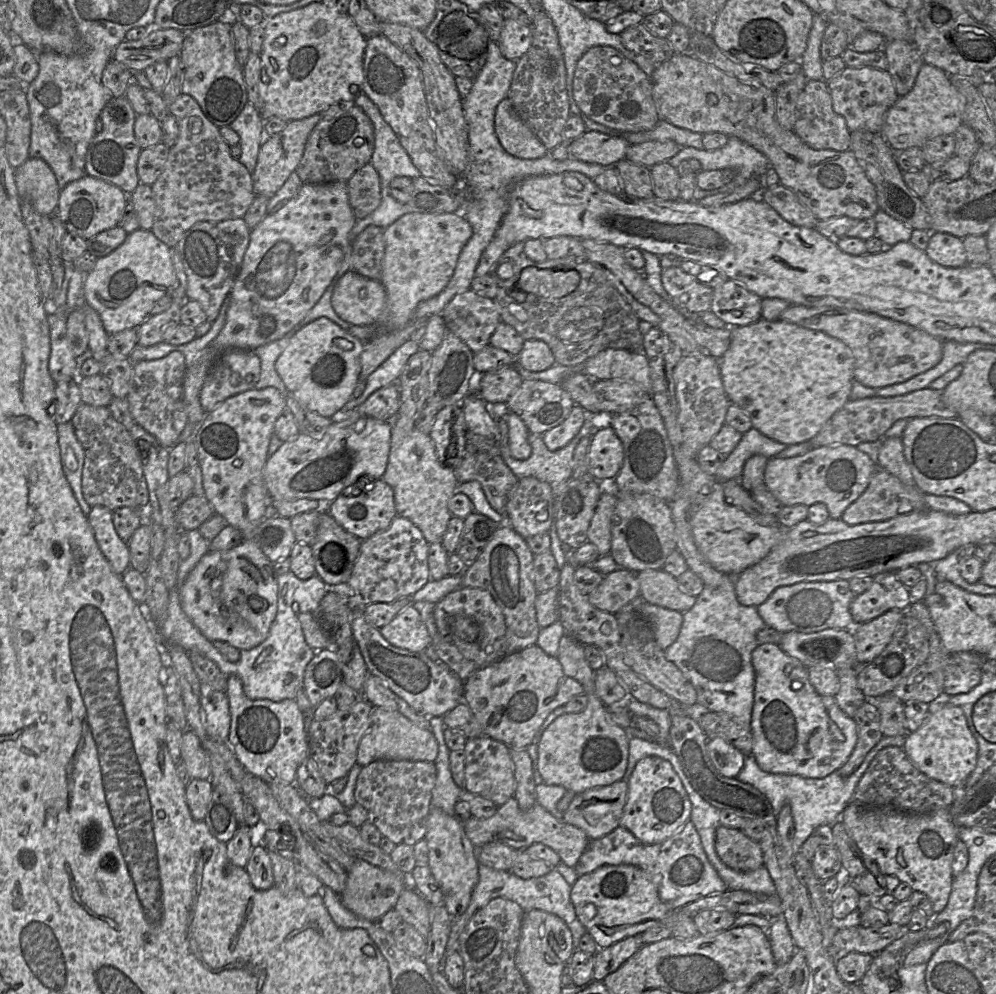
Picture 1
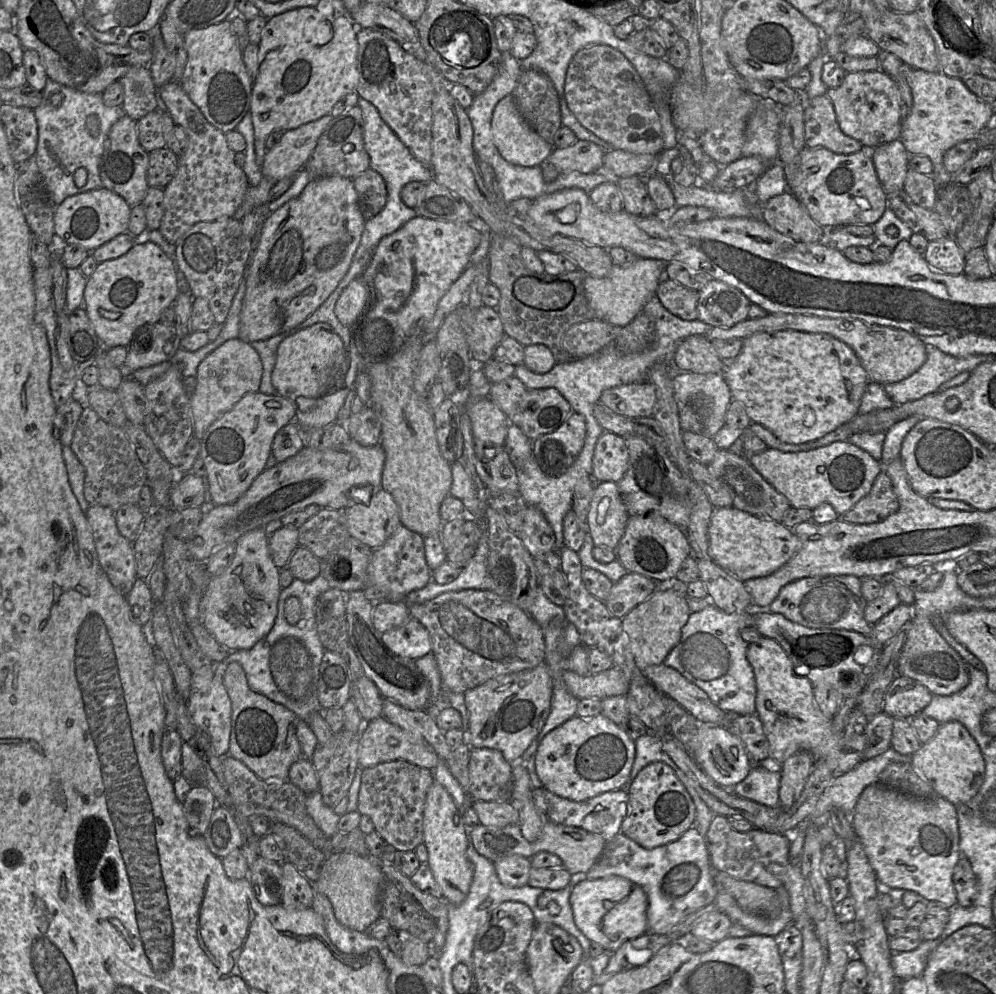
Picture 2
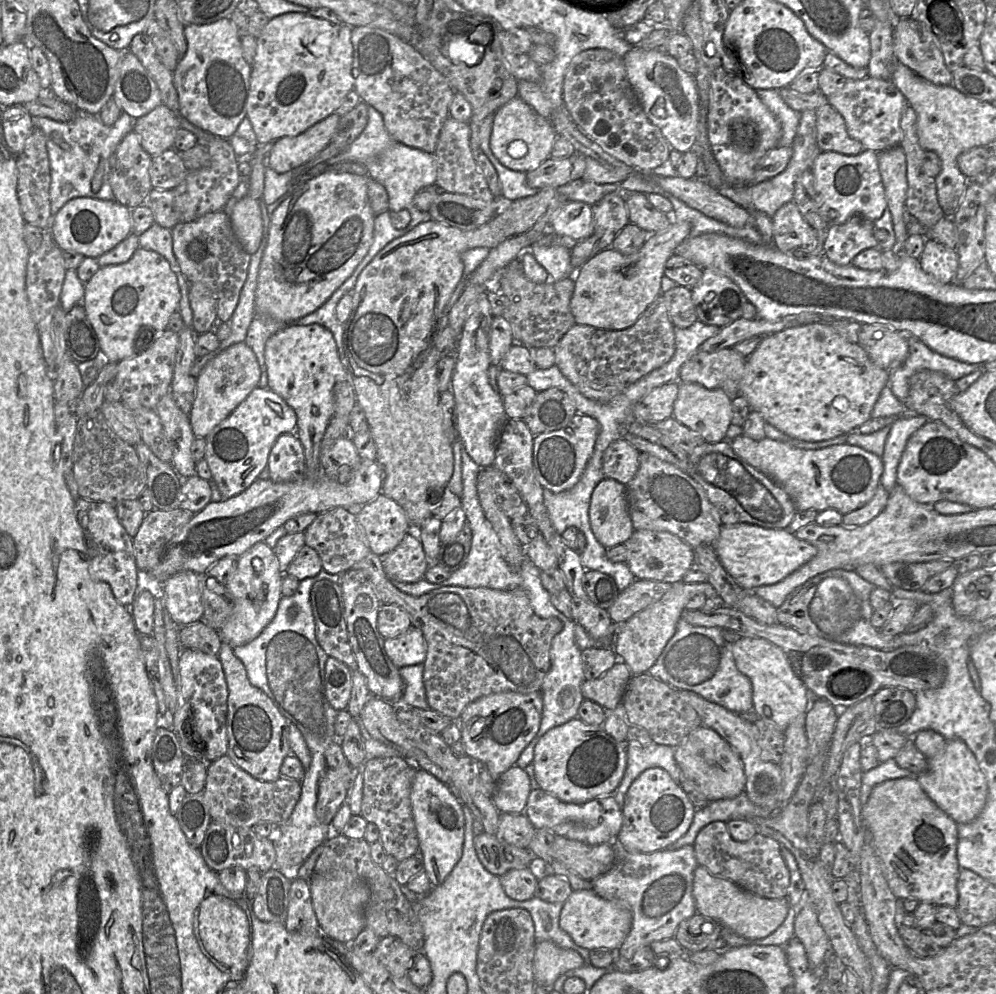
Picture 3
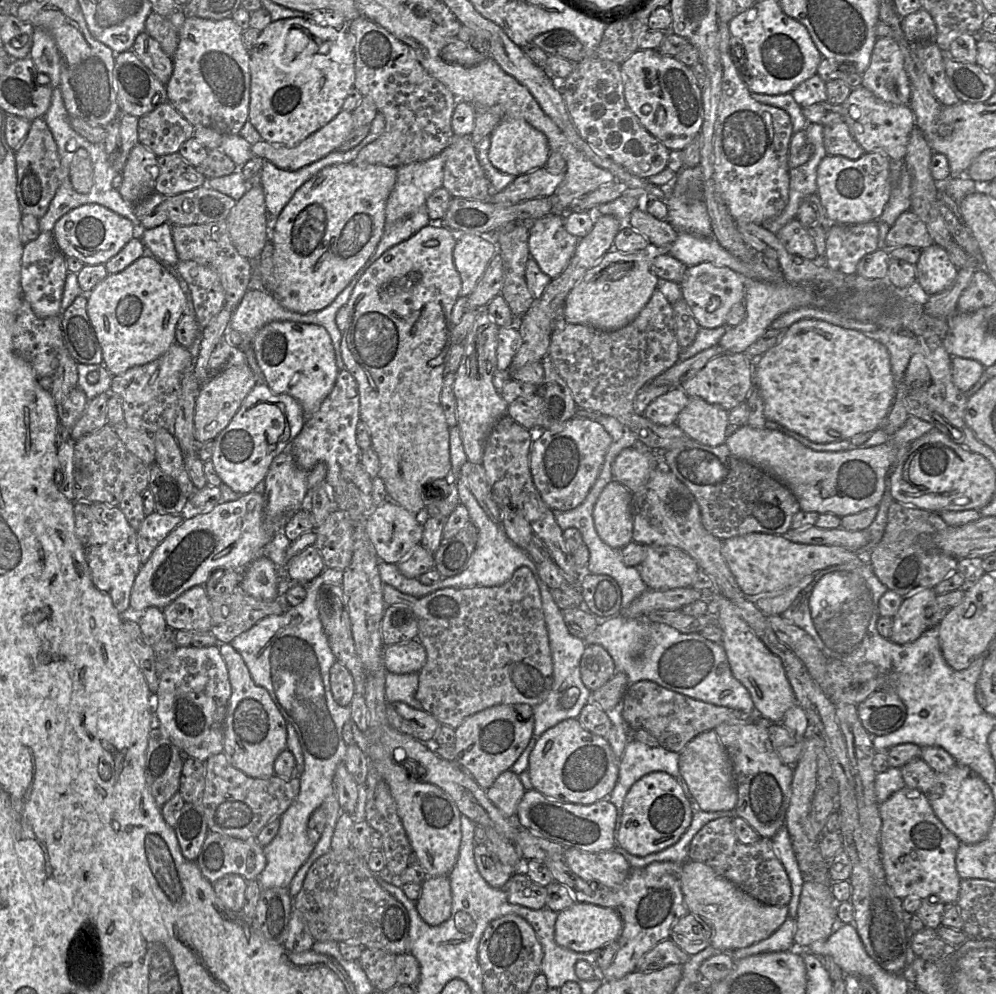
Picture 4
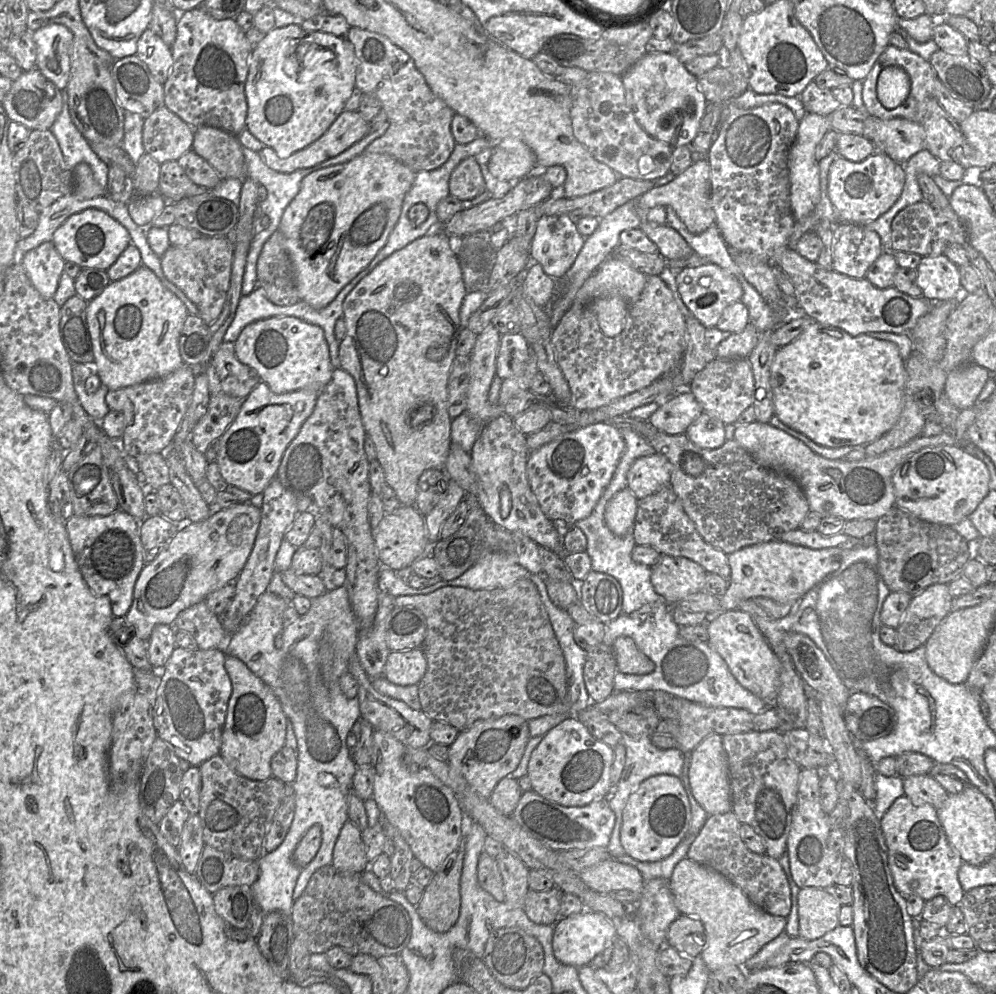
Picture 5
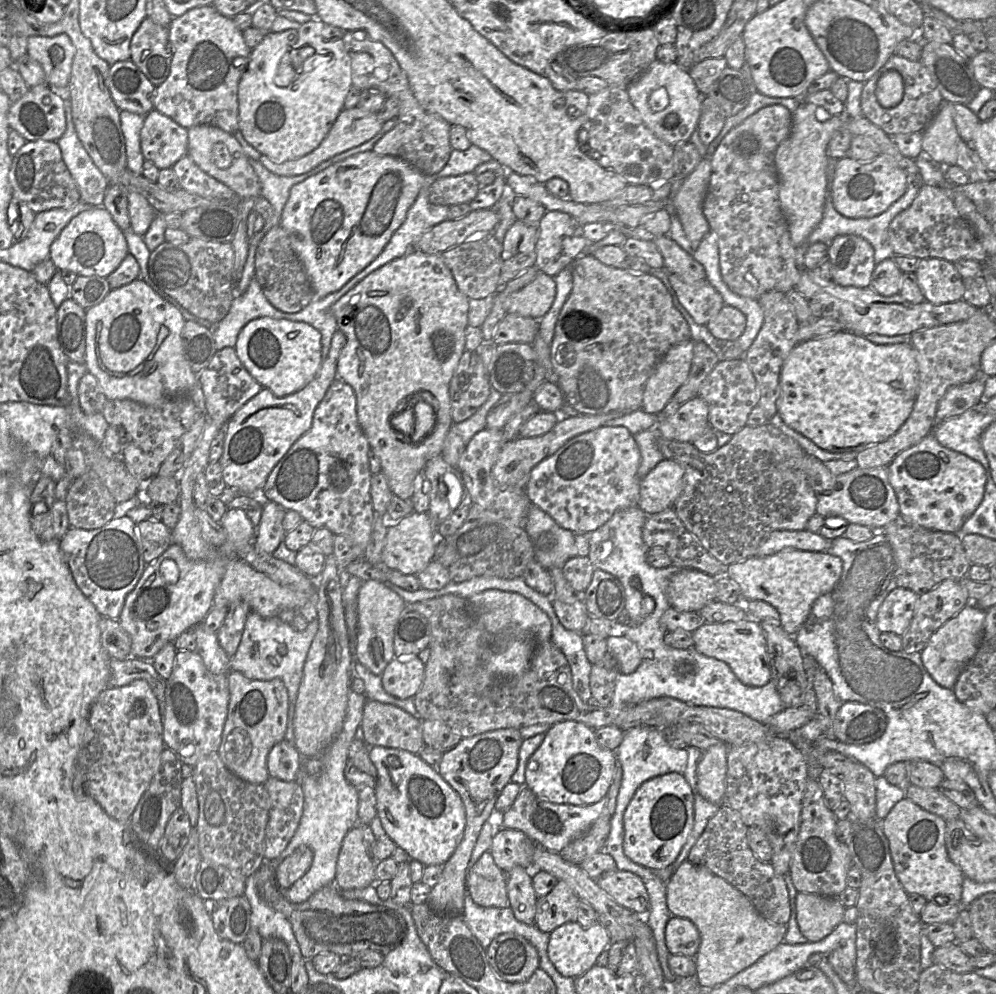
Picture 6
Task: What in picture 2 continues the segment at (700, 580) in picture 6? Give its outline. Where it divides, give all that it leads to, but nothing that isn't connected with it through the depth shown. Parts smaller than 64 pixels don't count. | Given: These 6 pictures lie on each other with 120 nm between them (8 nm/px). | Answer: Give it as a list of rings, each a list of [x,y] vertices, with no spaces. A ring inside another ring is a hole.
[[[650,512],[629,517],[616,555],[629,573],[641,574],[657,583],[671,583],[684,560],[691,555],[691,547],[684,529],[656,512]]]

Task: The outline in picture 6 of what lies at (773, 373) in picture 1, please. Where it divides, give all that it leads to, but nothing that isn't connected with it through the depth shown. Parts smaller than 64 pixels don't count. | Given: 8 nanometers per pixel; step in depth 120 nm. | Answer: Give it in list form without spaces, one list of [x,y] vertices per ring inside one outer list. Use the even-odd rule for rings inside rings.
[[[839,331],[798,343],[786,358],[780,375],[777,413],[786,425],[831,453],[861,452],[886,441],[910,416],[918,388],[916,352],[910,343],[875,344],[851,331]]]

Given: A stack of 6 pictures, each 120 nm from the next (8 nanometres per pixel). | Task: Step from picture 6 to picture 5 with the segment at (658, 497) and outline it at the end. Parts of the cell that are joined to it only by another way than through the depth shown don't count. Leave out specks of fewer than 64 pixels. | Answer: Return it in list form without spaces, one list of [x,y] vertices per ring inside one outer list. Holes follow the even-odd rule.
[[[661,454],[637,458],[627,473],[627,487],[637,499],[670,485],[672,464]]]

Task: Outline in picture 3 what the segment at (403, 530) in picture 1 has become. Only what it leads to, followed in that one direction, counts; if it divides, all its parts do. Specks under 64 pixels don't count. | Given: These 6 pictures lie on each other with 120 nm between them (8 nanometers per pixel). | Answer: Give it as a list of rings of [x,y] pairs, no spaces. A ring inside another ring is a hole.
[[[412,531],[409,532],[404,537],[404,539],[400,542],[400,544],[394,550],[392,550],[390,553],[388,553],[385,556],[379,556],[379,557],[381,557],[382,559],[382,566],[386,576],[391,581],[398,581],[403,583],[415,583],[423,579],[427,568],[431,564],[431,562],[428,560],[428,558],[424,553],[419,537],[415,532],[412,532]]]

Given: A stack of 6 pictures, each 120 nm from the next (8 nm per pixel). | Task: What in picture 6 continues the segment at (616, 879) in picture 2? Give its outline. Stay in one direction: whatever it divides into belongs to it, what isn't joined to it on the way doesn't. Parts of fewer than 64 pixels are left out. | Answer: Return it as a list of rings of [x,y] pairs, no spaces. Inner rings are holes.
[[[567,922],[550,933],[548,956],[562,976],[577,978],[596,964],[601,952],[609,949],[609,944],[611,944],[610,936],[601,923],[583,927],[577,922]]]

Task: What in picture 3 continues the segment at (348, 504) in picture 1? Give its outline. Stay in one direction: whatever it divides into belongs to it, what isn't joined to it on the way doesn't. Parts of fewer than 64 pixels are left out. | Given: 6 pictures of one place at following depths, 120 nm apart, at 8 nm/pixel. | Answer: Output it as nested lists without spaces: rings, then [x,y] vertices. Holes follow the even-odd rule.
[[[380,493],[371,502],[355,509],[372,553],[385,556],[394,550],[412,527],[403,508]]]

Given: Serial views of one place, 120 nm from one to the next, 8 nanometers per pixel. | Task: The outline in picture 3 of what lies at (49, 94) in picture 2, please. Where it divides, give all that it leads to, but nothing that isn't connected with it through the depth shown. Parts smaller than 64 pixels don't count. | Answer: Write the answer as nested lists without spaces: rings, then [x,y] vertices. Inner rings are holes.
[[[77,111],[75,118],[70,122],[58,122],[40,116],[34,116],[32,120],[34,127],[41,129],[47,140],[46,145],[51,170],[52,223],[59,210],[74,198],[91,197],[116,201],[109,182],[111,157],[124,136],[134,129],[136,119],[122,112],[113,125],[106,126],[99,119],[99,114],[91,115],[84,111]],[[55,131],[61,133],[64,142],[69,145],[68,150],[63,150],[60,145],[53,142],[51,134]]]

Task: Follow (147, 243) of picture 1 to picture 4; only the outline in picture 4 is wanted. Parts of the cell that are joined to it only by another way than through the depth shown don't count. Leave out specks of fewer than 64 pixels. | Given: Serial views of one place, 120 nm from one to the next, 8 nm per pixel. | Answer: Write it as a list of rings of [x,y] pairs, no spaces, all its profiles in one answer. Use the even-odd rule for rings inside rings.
[[[143,255],[123,271],[107,275],[85,295],[88,316],[102,349],[103,364],[112,376],[157,359],[176,342],[176,326],[185,314],[186,299],[175,276],[155,258]]]

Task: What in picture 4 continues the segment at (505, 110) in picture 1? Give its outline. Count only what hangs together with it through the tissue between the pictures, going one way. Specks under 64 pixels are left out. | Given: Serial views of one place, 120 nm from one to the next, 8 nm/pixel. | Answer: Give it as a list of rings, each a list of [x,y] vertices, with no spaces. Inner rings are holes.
[[[505,117],[490,135],[488,158],[499,171],[515,177],[545,167],[551,152],[547,137],[523,119]]]

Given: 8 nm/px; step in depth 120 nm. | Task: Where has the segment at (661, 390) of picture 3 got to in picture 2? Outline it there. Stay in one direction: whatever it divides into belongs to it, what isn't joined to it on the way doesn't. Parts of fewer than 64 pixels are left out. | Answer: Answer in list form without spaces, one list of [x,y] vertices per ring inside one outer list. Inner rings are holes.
[[[643,381],[612,387],[601,393],[599,401],[626,417],[652,417],[656,402],[655,386]]]

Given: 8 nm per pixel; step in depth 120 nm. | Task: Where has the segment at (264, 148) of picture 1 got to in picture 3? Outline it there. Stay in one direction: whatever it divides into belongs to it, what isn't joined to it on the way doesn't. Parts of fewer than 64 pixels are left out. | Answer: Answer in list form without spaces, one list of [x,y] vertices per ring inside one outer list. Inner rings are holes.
[[[333,113],[297,136],[275,141],[267,158],[267,166],[277,173],[286,173],[315,158],[332,141],[340,116]]]

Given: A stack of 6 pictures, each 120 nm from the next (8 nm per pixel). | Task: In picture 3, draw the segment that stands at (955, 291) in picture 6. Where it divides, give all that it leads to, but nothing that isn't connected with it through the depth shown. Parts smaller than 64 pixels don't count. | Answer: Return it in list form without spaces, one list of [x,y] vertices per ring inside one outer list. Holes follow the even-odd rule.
[[[926,239],[924,250],[919,258],[921,268],[943,284],[954,283],[958,271],[958,255],[932,239]]]

